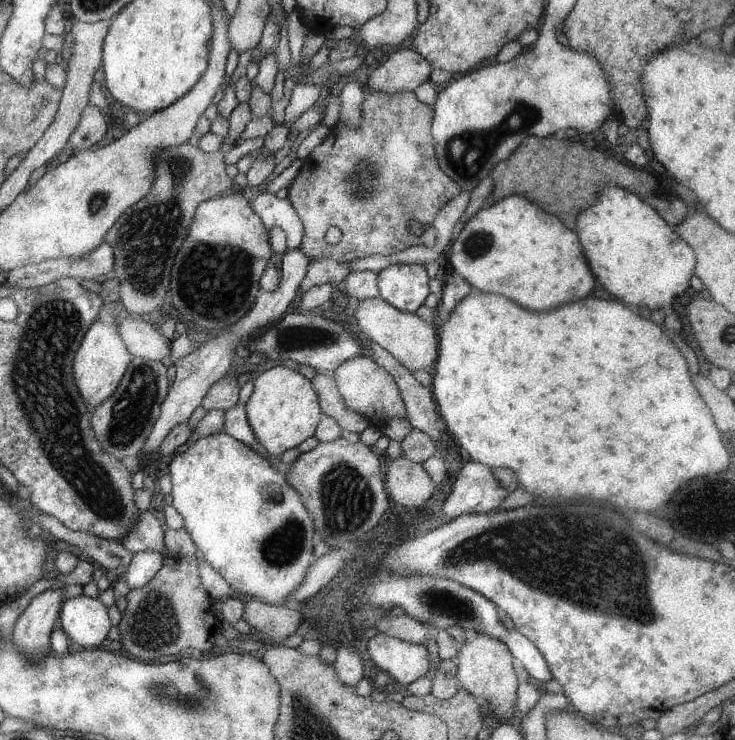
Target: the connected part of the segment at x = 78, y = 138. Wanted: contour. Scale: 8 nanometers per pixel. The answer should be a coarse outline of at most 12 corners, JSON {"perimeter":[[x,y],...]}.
{"perimeter":[[88,102],[62,150],[89,149],[103,138],[106,123]]}

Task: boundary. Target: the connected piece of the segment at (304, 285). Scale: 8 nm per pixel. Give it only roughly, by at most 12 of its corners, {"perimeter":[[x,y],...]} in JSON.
{"perimeter":[[315,259],[298,285],[299,292],[348,276],[348,264]]}

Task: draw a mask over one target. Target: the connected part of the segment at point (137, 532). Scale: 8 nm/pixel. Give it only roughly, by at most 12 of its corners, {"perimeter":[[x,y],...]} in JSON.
{"perimeter":[[140,512],[121,540],[132,554],[167,554],[164,532],[153,514]]}

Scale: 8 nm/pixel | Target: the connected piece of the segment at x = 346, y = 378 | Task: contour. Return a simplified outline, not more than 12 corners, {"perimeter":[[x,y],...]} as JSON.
{"perimeter":[[362,355],[331,372],[342,405],[378,428],[406,417],[393,378]]}

